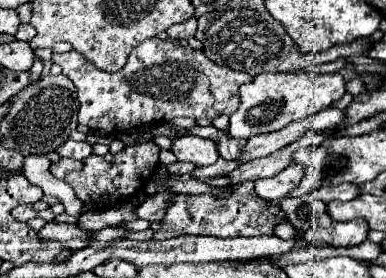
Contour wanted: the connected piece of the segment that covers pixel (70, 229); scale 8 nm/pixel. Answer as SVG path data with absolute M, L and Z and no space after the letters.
M56 222L46 224L40 230L40 236L68 244L72 250L80 250L82 246L88 244L88 232L78 228L78 226L72 226L72 224L56 224Z

